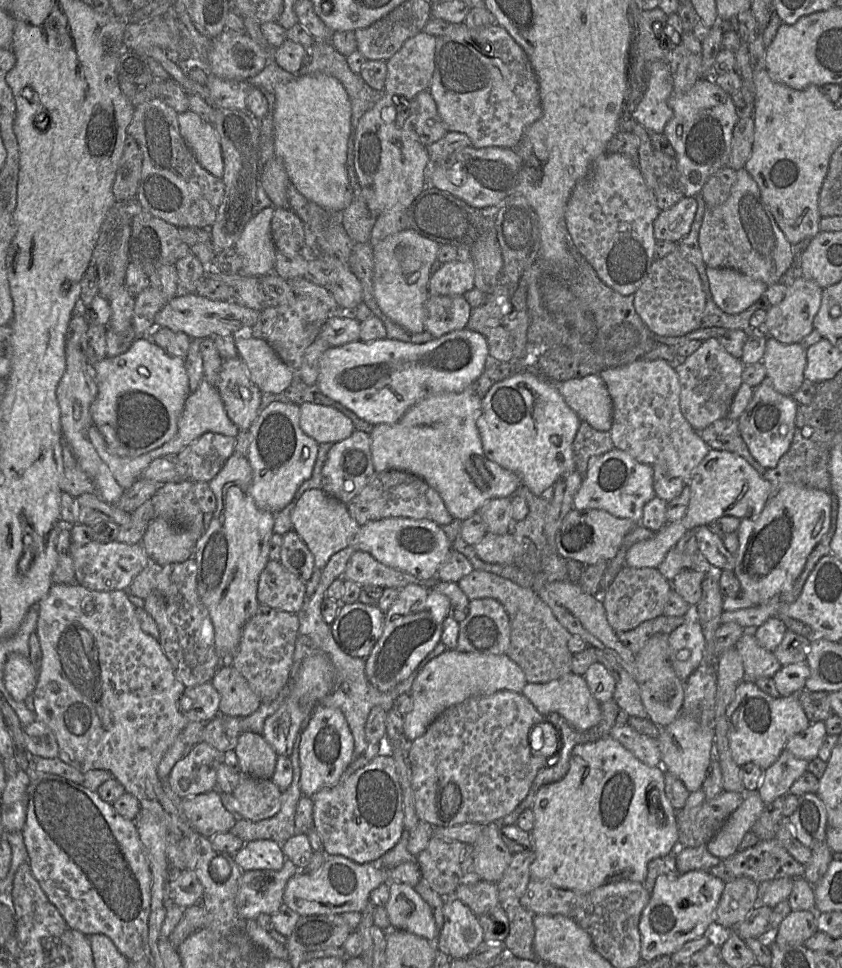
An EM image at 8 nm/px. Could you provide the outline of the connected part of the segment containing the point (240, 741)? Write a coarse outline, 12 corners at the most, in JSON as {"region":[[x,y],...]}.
{"region":[[262,734],[233,747],[240,773],[271,779],[277,754]]}

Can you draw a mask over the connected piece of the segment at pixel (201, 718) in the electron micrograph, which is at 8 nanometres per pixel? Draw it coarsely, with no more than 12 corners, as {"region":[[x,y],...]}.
{"region":[[211,681],[185,687],[178,710],[188,722],[219,714]]}

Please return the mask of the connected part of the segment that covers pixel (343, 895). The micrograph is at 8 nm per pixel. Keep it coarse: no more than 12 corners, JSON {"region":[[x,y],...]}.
{"region":[[326,855],[297,872],[283,903],[300,916],[362,912],[370,893],[415,887],[416,861],[384,868]]}

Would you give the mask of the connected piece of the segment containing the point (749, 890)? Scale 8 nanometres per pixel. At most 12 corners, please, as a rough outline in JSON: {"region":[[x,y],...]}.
{"region":[[725,883],[714,924],[732,929],[759,904],[758,883]]}

